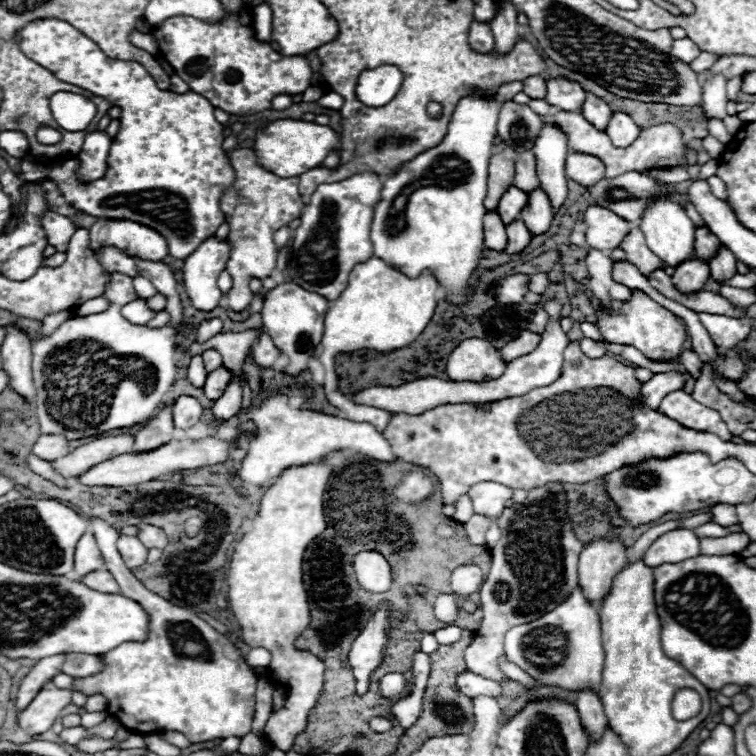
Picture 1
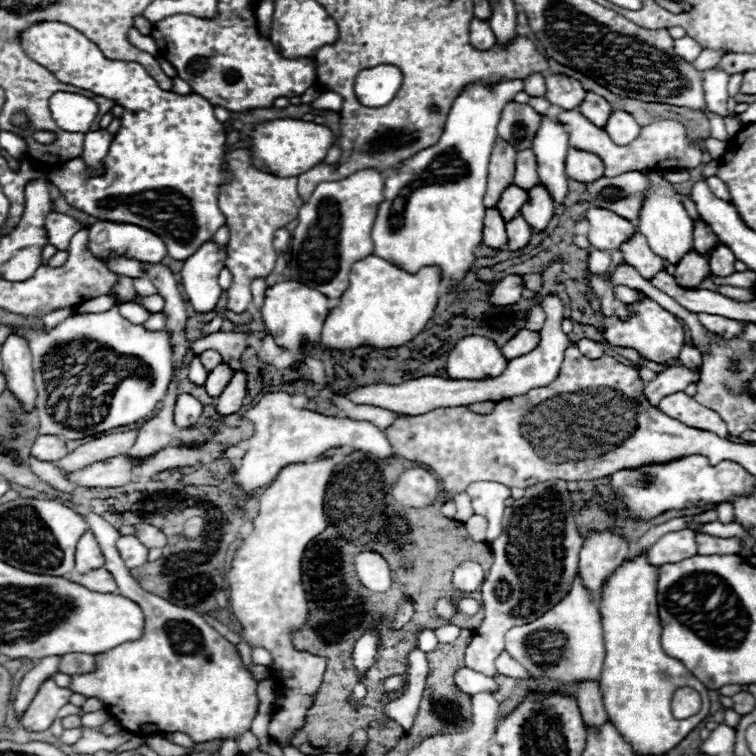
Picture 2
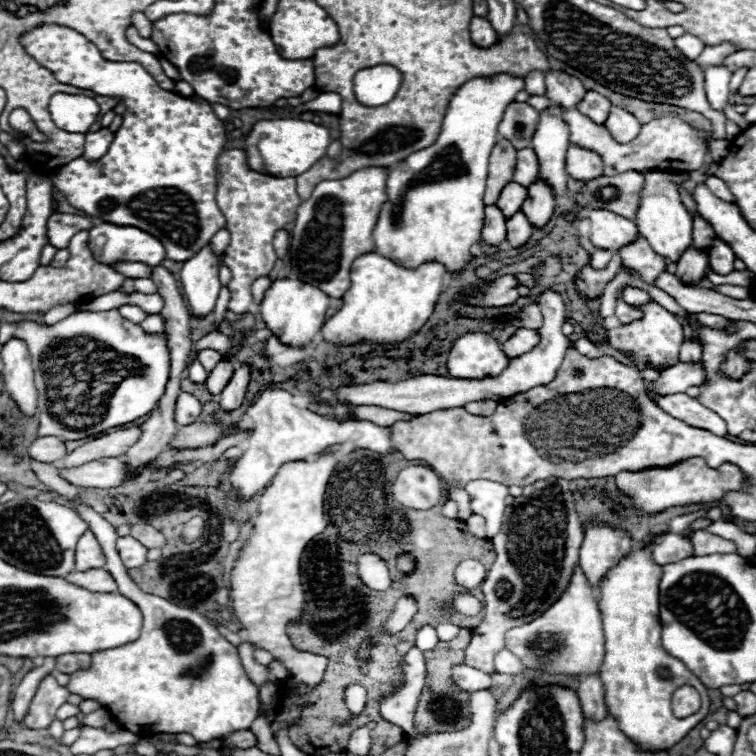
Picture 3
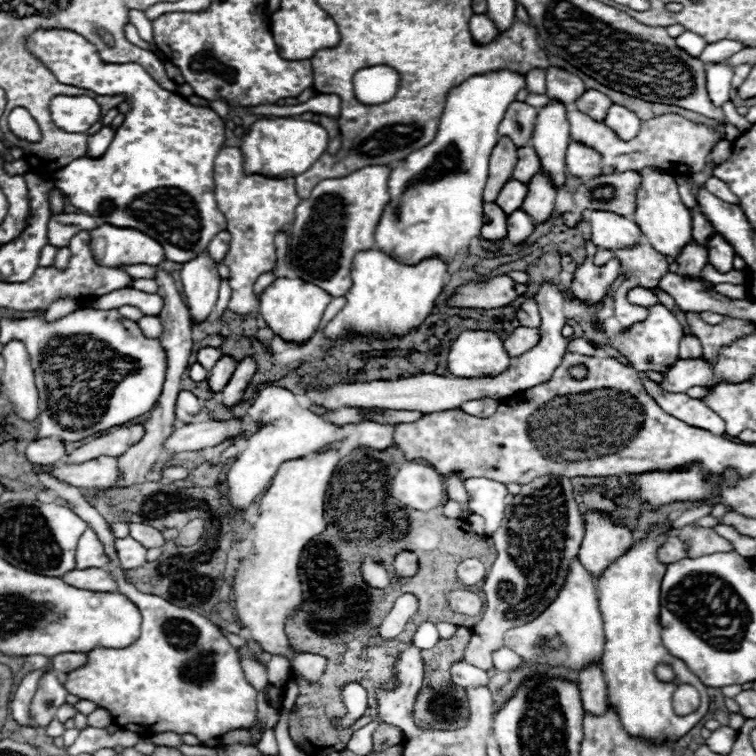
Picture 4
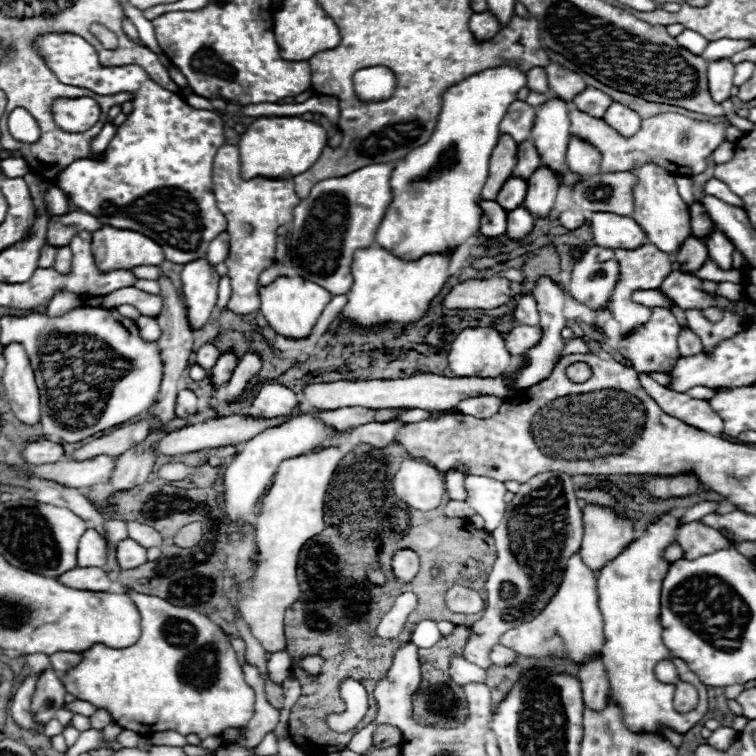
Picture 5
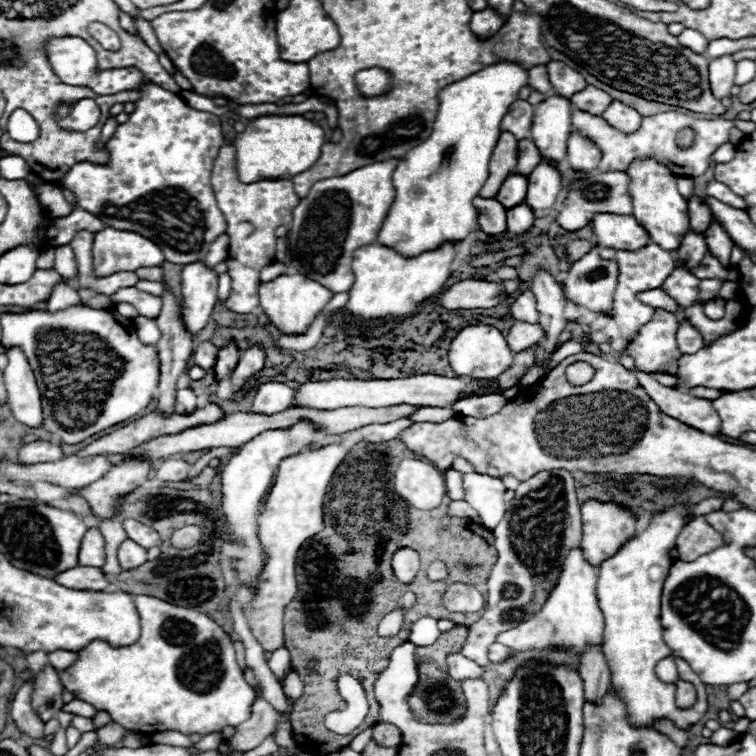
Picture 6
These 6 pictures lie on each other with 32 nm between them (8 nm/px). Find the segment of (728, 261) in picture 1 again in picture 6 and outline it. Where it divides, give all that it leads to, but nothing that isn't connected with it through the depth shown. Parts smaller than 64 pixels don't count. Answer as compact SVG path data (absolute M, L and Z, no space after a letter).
M712 222L704 236L706 236L706 246L708 246L710 254L716 256L724 268L730 268L730 252L734 246L730 236L718 226L718 222Z

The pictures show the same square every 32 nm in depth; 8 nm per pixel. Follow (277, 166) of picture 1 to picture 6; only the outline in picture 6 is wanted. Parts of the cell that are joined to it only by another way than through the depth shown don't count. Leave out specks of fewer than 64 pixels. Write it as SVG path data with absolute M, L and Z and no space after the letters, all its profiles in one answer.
M258 116L234 138L238 176L242 182L264 178L292 178L308 170L320 156L324 130L302 116Z

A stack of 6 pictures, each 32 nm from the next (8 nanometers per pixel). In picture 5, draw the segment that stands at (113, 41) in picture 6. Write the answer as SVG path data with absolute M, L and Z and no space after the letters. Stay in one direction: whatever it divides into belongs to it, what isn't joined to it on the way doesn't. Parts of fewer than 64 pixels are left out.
M94 24L92 26L92 34L98 36L98 40L104 44L104 48L108 48L108 50L114 50L116 48L116 36L108 28Z

